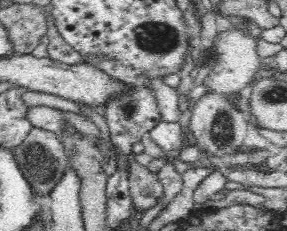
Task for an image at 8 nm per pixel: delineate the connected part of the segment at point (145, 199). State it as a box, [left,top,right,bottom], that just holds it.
[129,154,164,210]

